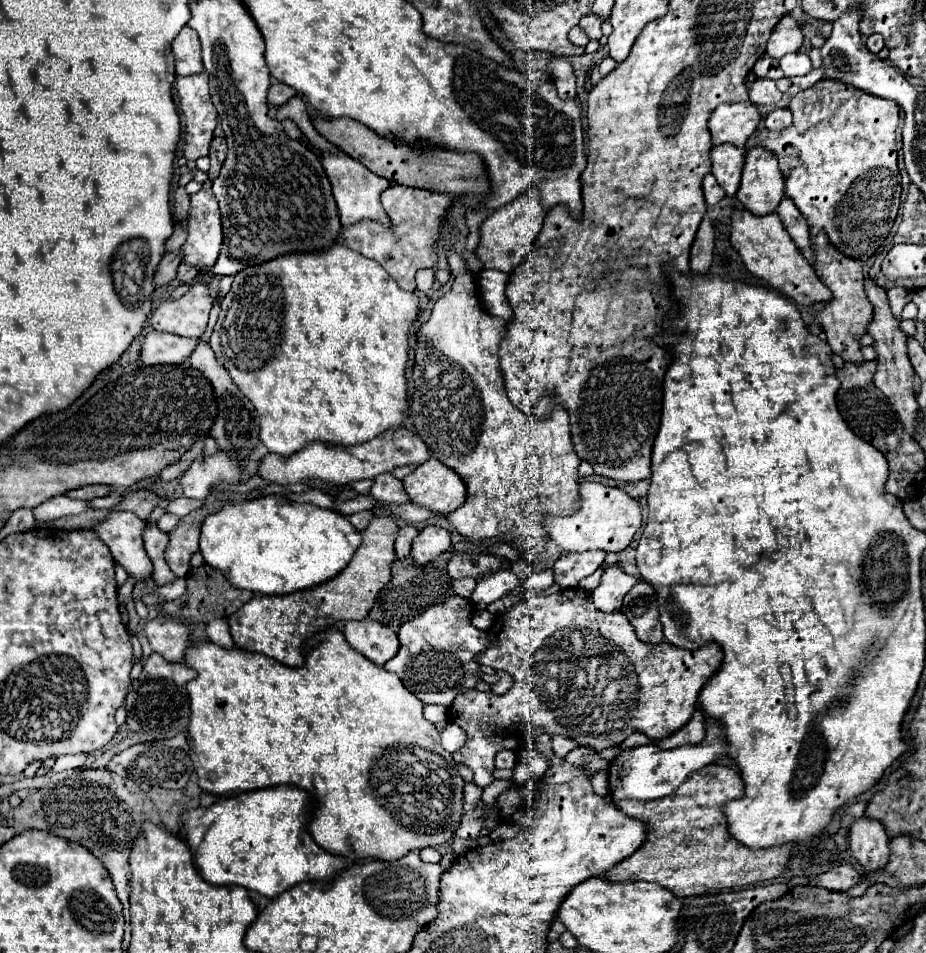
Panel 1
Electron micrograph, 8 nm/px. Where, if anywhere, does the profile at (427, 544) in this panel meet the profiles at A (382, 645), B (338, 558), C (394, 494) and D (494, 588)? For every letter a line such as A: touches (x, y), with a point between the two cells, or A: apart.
A: apart
B: apart
C: apart
D: apart

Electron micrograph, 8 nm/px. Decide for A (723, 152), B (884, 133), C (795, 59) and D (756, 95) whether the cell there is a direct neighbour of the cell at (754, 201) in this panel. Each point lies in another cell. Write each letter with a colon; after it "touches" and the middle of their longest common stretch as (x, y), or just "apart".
A: touches (741, 173)
B: touches (777, 161)
C: apart
D: apart

